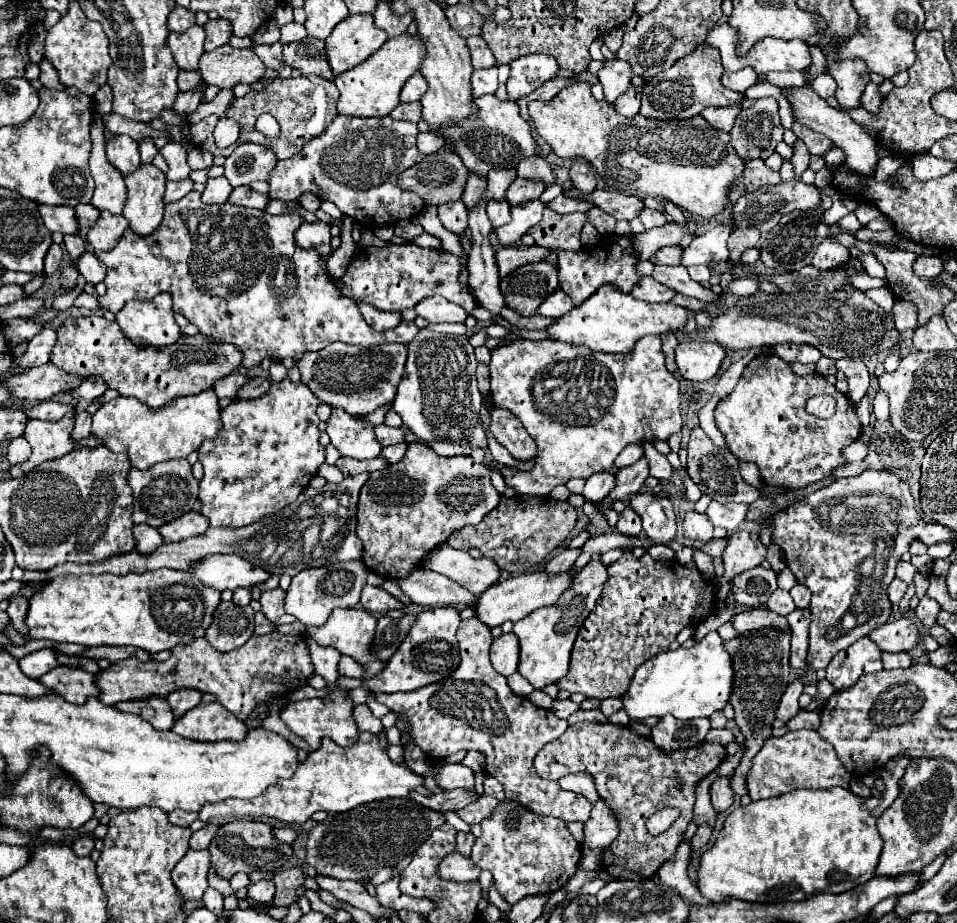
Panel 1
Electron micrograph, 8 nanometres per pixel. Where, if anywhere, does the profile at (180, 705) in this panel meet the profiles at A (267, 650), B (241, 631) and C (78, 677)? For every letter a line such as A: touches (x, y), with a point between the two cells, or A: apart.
A: touches (187, 688)
B: apart
C: apart

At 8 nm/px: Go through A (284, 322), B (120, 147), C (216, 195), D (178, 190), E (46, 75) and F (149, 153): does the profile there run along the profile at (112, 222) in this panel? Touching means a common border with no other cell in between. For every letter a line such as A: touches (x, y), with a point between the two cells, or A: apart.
A: touches (115, 245)
B: apart
C: apart
D: apart
E: apart
F: apart

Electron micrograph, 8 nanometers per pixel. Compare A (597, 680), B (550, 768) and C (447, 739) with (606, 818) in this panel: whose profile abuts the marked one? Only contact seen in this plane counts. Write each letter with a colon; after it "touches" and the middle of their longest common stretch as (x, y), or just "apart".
A: apart
B: touches (614, 817)
C: touches (590, 813)

